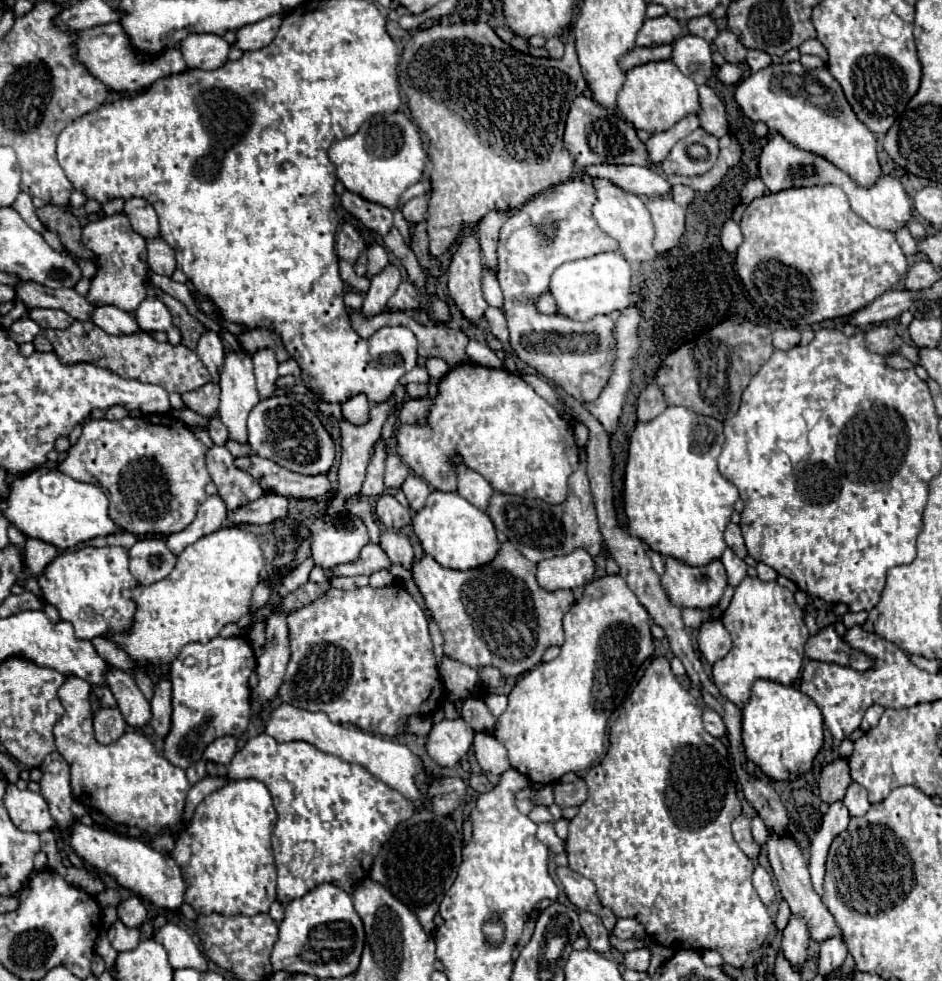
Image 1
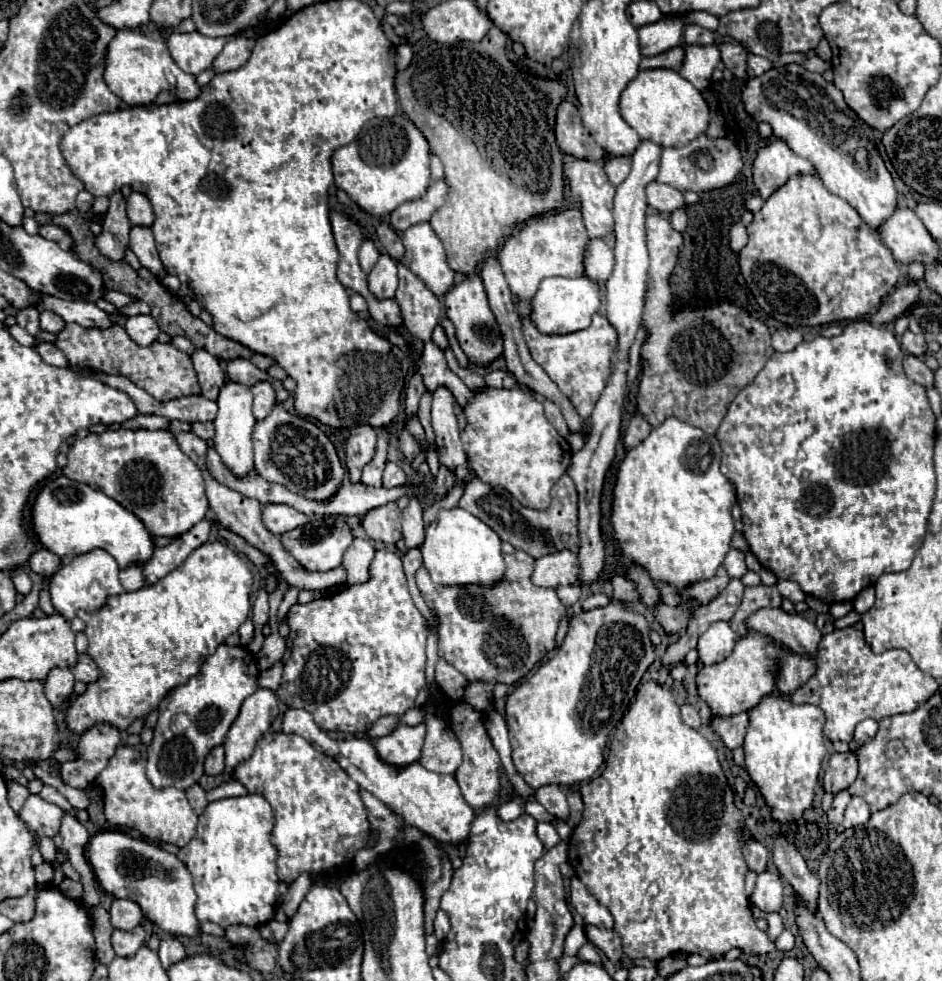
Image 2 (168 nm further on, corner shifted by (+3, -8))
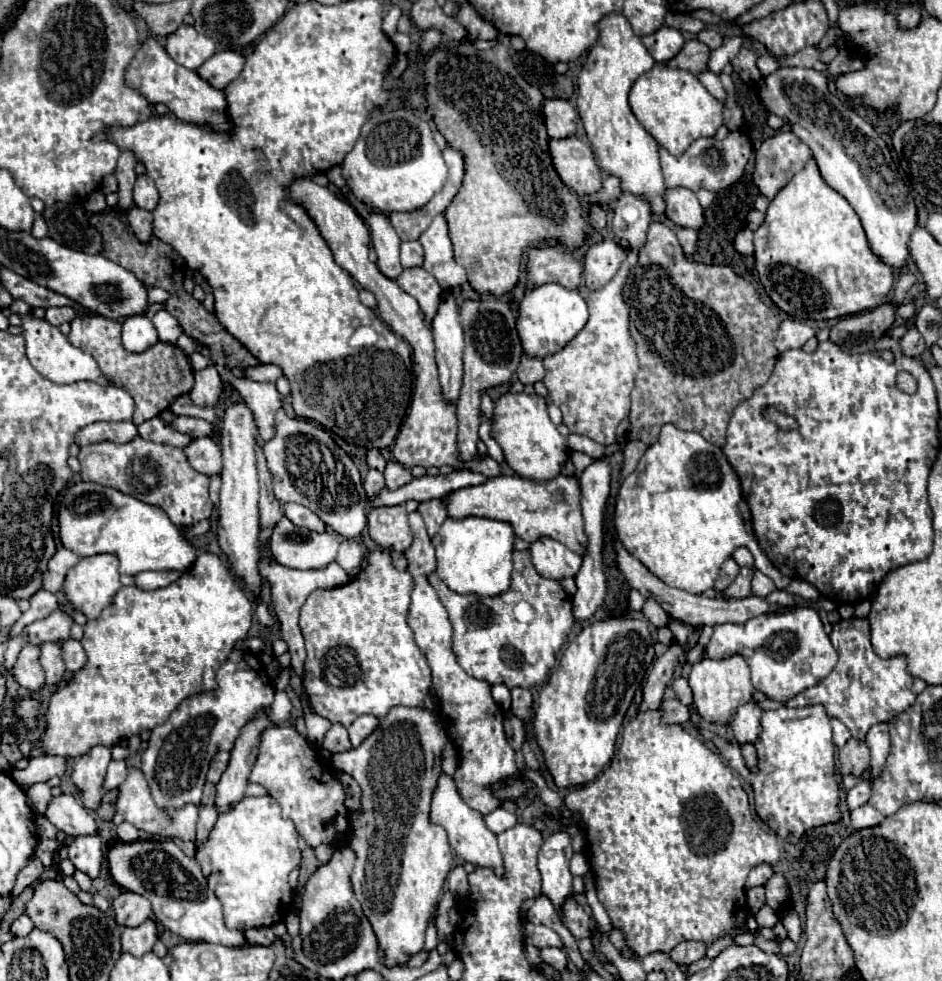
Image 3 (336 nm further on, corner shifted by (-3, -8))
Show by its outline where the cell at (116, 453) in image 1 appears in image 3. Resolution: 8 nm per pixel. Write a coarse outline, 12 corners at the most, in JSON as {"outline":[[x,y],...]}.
{"outline":[[80,448],[82,480],[160,506],[176,526],[212,514],[182,448]]}

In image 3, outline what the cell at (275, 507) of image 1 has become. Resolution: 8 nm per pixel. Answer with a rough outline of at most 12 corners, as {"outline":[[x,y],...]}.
{"outline":[[284,504],[284,514],[296,526],[324,532],[326,524],[300,504]]}

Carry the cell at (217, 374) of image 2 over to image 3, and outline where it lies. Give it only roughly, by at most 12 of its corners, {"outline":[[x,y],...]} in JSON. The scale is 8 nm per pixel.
{"outline":[[216,368],[194,372],[194,406],[216,406],[224,382]]}

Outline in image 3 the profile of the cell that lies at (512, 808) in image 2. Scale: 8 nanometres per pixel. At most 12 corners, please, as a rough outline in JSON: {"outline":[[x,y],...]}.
{"outline":[[504,808],[484,816],[494,834],[516,824],[516,816]]}

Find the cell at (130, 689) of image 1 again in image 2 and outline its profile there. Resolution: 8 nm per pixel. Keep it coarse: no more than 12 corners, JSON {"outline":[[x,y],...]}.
{"outline":[[88,654],[72,668],[76,680],[92,684],[100,670]]}

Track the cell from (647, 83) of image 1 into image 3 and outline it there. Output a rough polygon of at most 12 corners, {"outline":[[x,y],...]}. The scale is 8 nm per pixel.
{"outline":[[654,64],[630,108],[662,148],[684,154],[724,124],[694,74]]}

